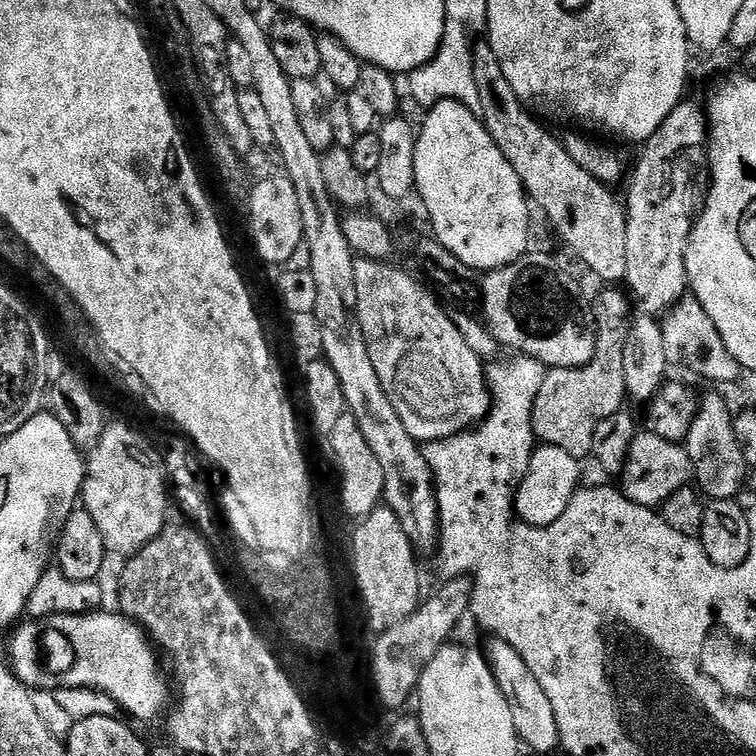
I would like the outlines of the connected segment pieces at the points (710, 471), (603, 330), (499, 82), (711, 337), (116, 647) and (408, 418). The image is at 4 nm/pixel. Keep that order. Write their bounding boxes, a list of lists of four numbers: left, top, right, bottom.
[[684,390,748,501],[532,286,630,458],[472,38,626,282],[660,294,741,385],[10,610,170,720],[356,260,488,442]]

